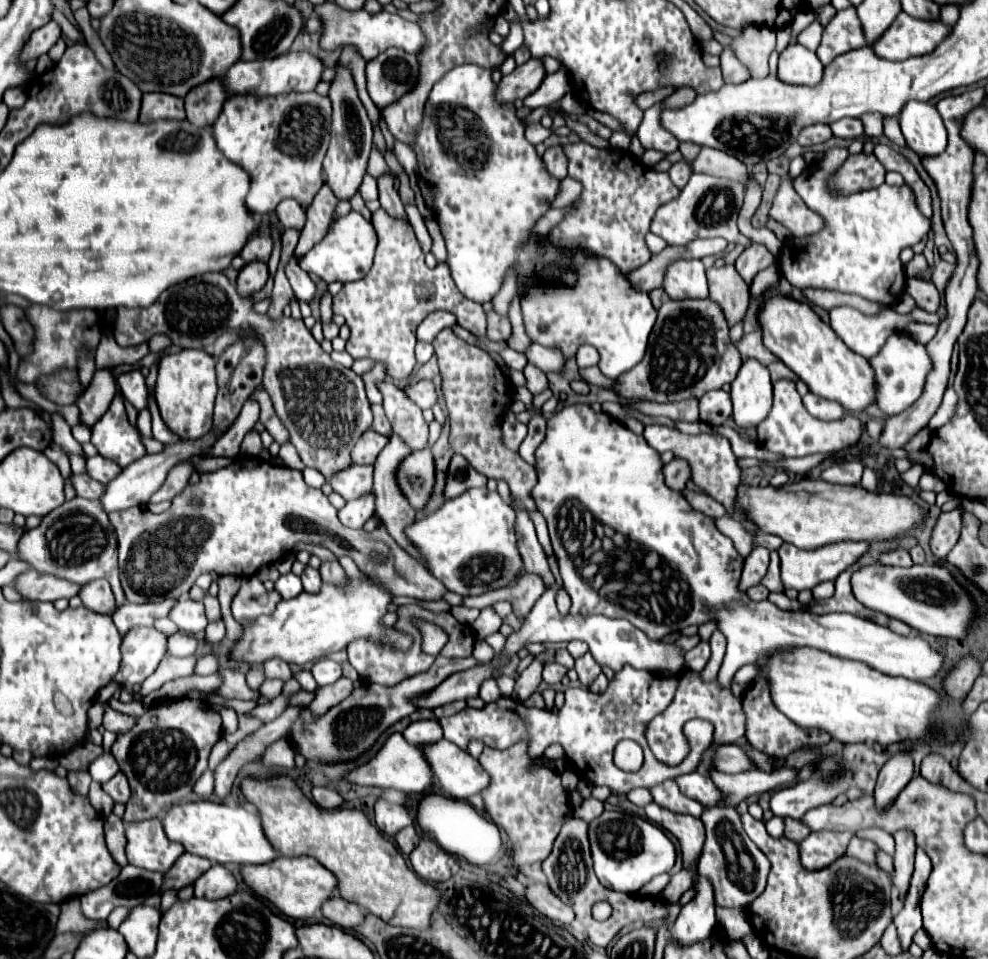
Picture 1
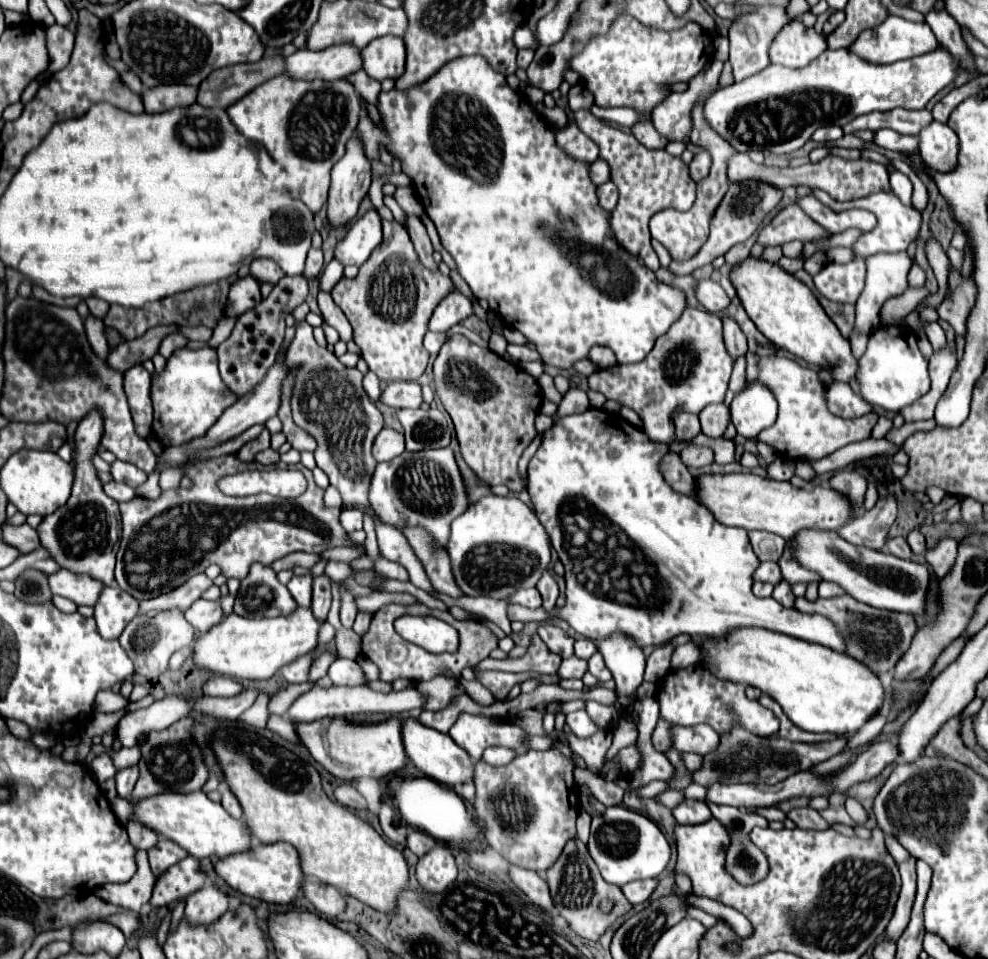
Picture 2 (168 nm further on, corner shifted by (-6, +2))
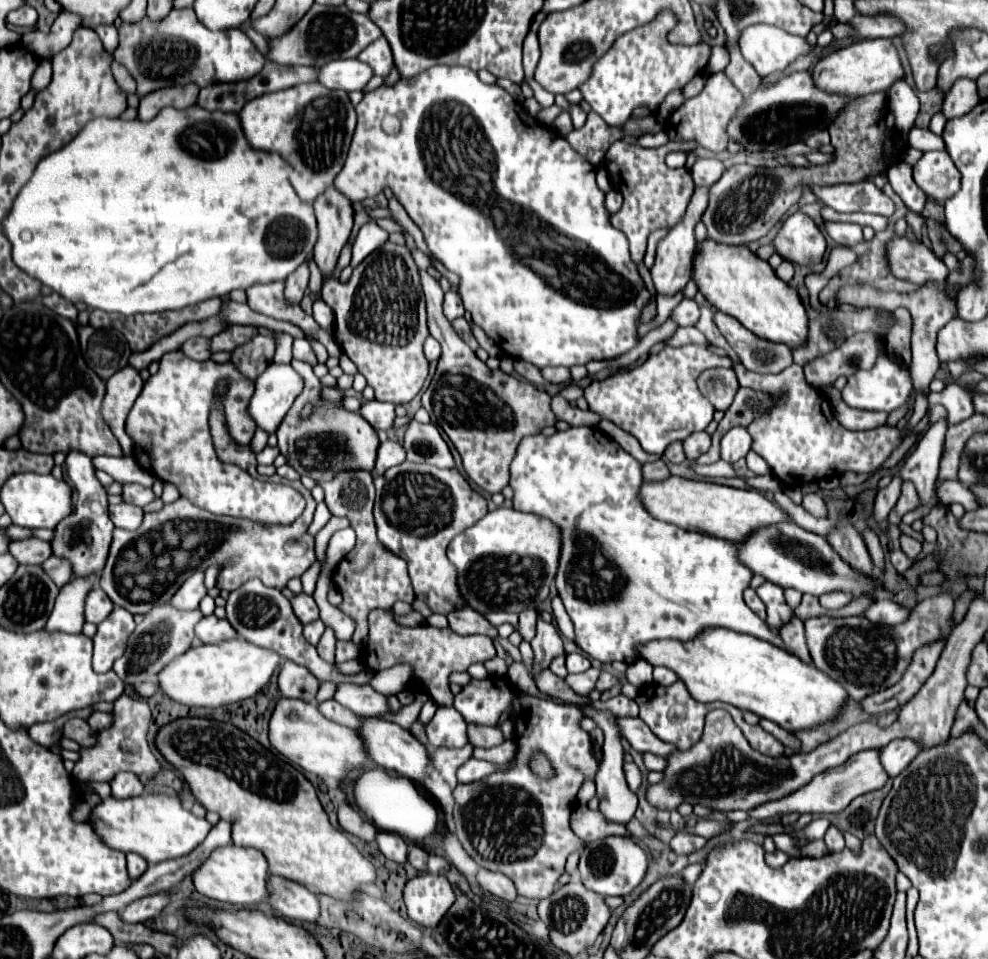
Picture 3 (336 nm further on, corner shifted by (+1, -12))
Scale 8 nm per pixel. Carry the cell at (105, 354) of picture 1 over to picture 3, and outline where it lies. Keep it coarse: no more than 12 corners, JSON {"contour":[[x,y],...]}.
{"contour":[[196,336],[184,342],[184,354],[192,360],[212,356],[210,338]]}

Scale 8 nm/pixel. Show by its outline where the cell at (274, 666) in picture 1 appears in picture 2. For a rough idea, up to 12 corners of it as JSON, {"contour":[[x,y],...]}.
{"contour":[[301,656],[295,664],[281,668],[289,684],[307,682],[311,656]]}

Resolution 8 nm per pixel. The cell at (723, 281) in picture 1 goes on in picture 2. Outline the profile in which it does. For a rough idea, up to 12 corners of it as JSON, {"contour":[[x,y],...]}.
{"contour":[[723,316],[723,334],[733,358],[747,352],[747,340],[731,316]]}

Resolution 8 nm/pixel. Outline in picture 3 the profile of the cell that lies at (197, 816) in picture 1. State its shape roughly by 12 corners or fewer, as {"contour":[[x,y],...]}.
{"contour":[[176,796],[106,798],[86,820],[114,850],[156,864],[210,824]]}

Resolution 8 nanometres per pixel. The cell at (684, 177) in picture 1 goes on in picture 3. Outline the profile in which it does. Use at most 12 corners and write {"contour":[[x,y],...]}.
{"contour":[[700,158],[692,166],[696,186],[712,186],[726,166],[716,158]]}

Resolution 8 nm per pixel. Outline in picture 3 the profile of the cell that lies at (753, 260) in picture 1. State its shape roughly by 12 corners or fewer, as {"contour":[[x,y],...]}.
{"contour":[[810,216],[782,224],[774,248],[798,264],[816,264],[826,240]]}

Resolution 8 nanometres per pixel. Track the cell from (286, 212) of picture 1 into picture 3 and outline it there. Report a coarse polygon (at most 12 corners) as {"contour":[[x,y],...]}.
{"contour":[[310,262],[310,290],[316,292],[320,298],[322,288],[322,274],[314,266],[316,262]]}

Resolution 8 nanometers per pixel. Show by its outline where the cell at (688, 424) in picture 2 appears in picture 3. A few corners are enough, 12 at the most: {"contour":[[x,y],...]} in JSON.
{"contour":[[672,442],[664,456],[666,462],[682,464],[682,442]]}

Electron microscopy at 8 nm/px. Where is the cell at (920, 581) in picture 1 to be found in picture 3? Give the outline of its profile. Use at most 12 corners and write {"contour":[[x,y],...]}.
{"contour":[[778,522],[738,544],[738,560],[802,594],[876,594],[820,534]]}

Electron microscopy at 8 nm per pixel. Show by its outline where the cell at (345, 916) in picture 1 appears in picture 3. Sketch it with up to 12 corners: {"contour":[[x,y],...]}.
{"contour":[[268,876],[268,902],[284,918],[314,922],[314,892]]}

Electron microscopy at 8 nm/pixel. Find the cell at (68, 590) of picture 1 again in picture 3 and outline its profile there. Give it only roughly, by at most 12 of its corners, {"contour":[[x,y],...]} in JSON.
{"contour":[[92,588],[86,598],[86,622],[100,624],[114,604],[104,590]]}

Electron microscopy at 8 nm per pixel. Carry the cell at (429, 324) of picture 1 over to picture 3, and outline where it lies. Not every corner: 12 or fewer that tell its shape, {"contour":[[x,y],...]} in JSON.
{"contour":[[446,292],[444,314],[448,320],[464,316],[458,292]]}

